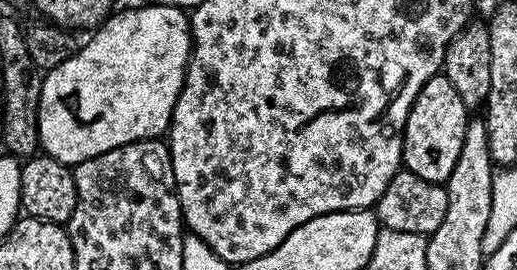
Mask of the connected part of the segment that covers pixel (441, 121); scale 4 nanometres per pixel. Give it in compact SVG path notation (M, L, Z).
M440 74L429 78L417 94L409 110L407 125L403 131L403 164L406 171L425 178L425 182L443 184L453 174L461 148L465 146L465 134L469 123L469 110L461 102L461 94L453 90L453 82Z

